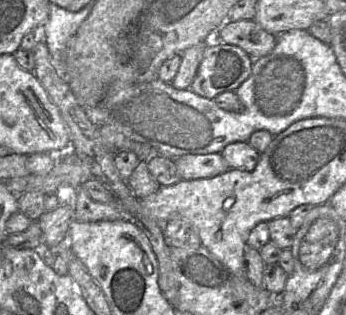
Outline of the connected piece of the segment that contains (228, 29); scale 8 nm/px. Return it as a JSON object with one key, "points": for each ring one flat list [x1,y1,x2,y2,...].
{"points":[[254,19,239,21,226,20,221,28,214,31,219,31,219,37,223,43,240,47,253,59,269,54,276,44,276,36,264,30]]}

